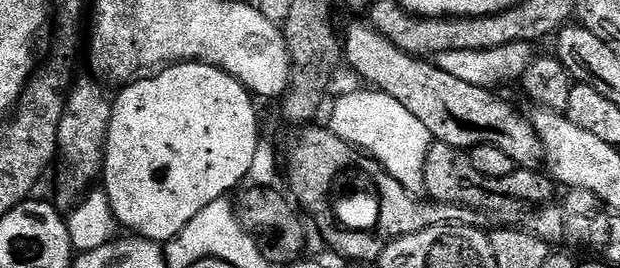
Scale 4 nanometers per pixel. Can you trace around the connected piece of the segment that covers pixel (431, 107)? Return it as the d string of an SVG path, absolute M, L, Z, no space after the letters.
M368 22L353 23L343 31L343 59L353 66L359 78L369 82L366 84L370 88L395 97L407 113L419 117L436 142L462 149L495 145L495 149L503 149L518 168L537 169L542 166L541 143L526 116L524 119L490 88L467 85L467 81L459 81L451 77L451 73L443 73L436 62L395 49L395 45L391 45L391 41L387 41Z

